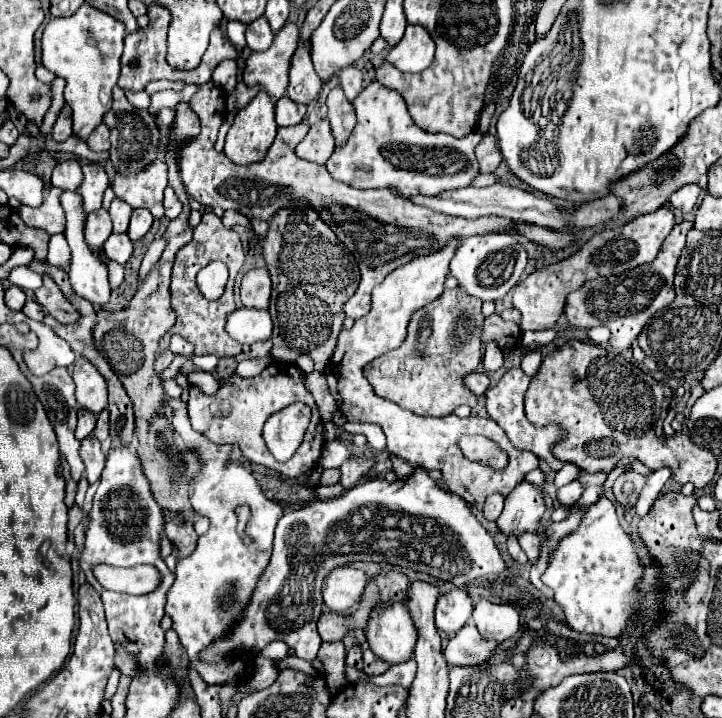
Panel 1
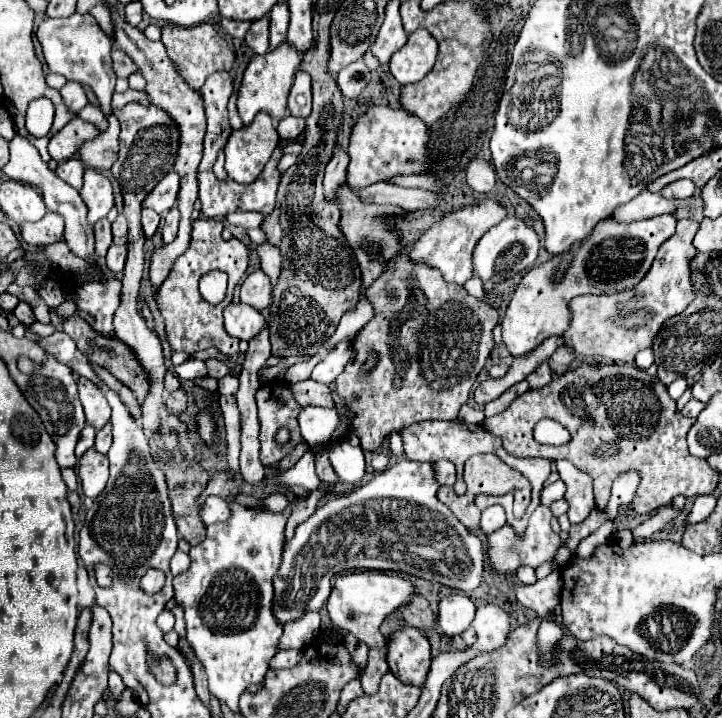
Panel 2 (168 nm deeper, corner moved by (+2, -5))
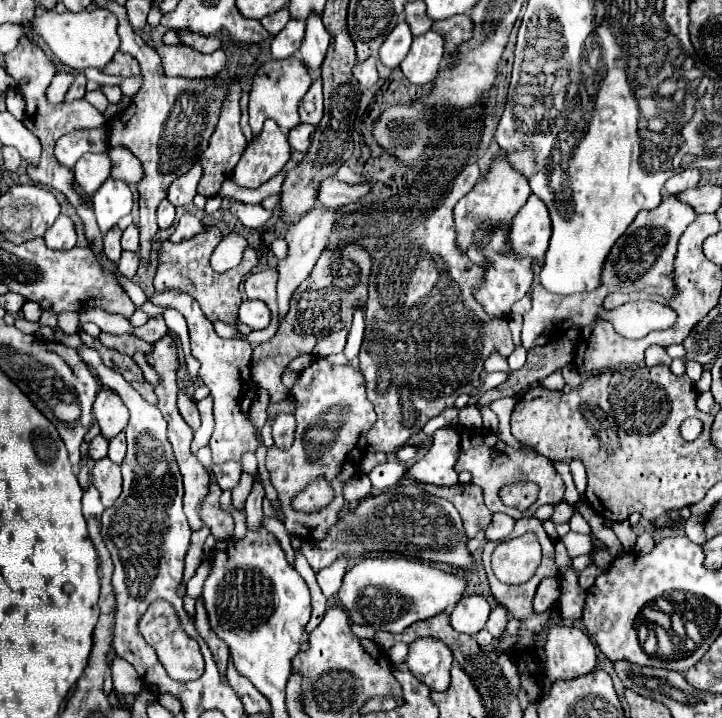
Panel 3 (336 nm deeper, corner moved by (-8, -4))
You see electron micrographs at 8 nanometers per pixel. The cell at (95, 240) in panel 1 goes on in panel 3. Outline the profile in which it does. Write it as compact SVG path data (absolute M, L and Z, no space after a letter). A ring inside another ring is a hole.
M112 227L112 229L104 235L104 253L106 253L106 257L108 257L110 261L114 261L114 263L118 263L120 253L122 253L122 249L120 249L120 237L122 237L120 227Z

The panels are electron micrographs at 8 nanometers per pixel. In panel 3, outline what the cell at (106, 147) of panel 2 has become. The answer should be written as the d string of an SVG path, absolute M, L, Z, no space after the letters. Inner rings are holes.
M110 149L110 159L112 159L112 177L122 179L126 183L140 183L142 179L142 167L136 157L130 155L128 149Z

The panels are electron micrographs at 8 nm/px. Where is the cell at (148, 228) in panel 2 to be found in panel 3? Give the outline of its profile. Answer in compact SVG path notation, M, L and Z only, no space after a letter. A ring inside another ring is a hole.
M162 201L158 207L158 227L168 229L174 223L174 217L176 217L176 209L172 207L172 203Z

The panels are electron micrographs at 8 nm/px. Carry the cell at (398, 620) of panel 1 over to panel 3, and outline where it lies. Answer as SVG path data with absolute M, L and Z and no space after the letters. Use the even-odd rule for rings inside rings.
M416 639L406 657L412 675L432 691L446 691L450 687L452 661L452 651L438 639Z

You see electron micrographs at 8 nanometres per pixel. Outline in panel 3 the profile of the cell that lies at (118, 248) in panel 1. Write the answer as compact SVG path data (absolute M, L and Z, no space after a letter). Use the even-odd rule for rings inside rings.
M122 251L122 257L118 261L118 269L120 273L126 277L126 279L132 279L136 275L136 269L138 269L138 253L132 253L132 251Z

